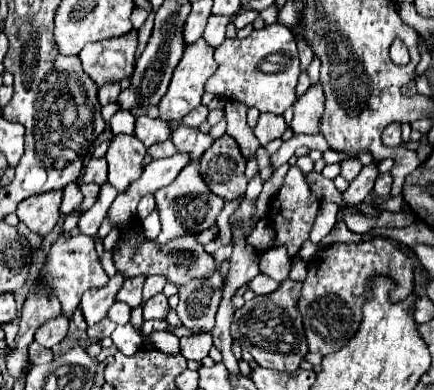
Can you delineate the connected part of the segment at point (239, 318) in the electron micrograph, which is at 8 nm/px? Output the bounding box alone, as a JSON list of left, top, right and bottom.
[231,279,307,371]

